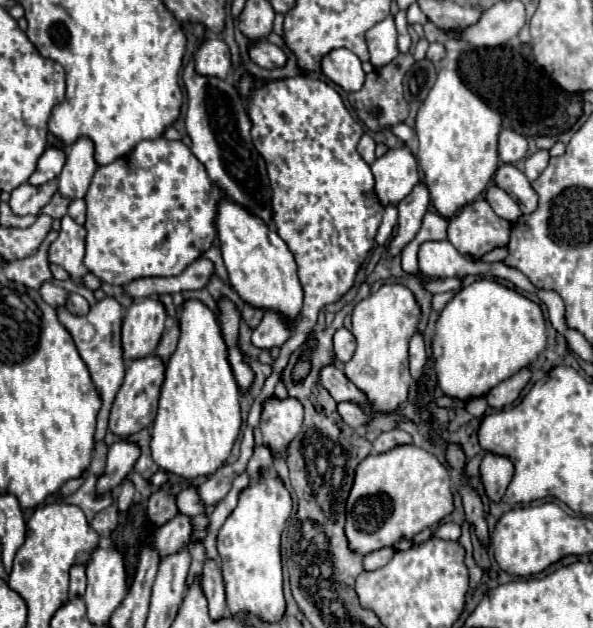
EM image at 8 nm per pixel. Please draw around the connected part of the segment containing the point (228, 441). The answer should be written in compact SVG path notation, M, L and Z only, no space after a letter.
M186 301L180 331L178 347L166 367L150 449L154 463L162 471L196 479L216 473L226 463L242 425L240 395L216 315L202 301Z

